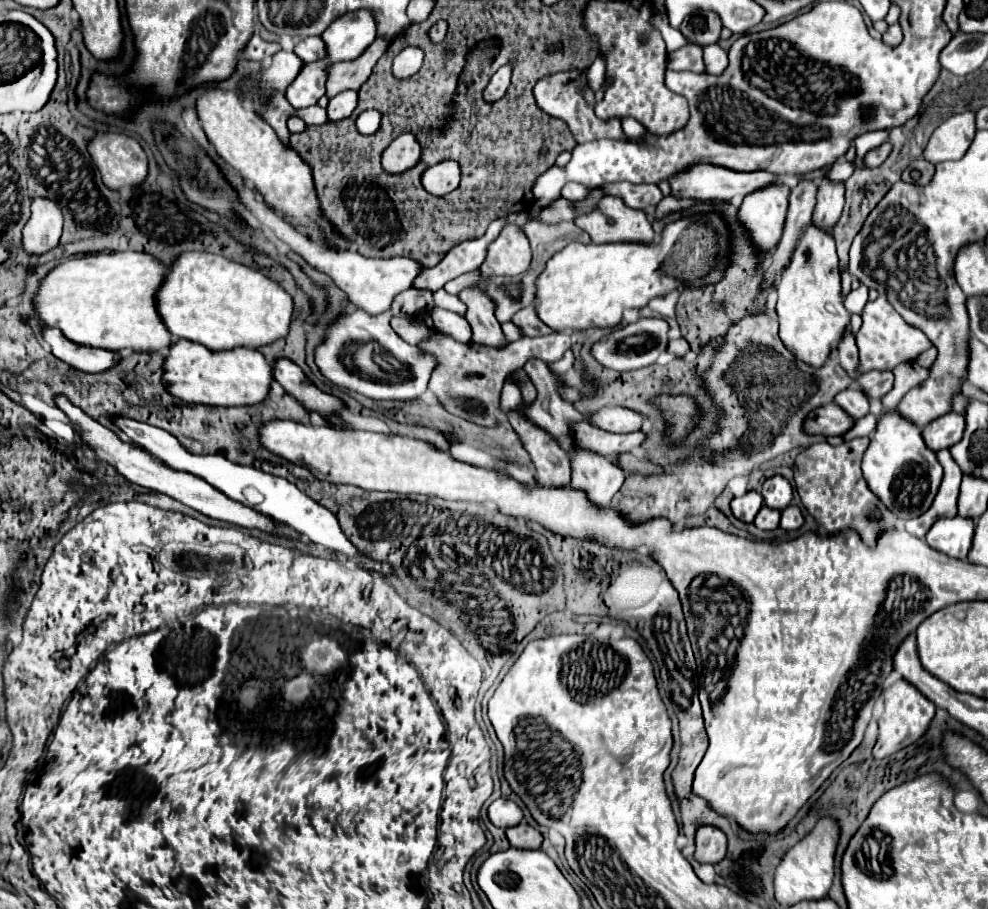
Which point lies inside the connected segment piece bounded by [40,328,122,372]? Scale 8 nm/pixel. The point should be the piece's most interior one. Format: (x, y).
(86, 359)

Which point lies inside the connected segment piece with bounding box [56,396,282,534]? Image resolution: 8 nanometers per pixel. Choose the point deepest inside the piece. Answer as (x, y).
(135, 464)

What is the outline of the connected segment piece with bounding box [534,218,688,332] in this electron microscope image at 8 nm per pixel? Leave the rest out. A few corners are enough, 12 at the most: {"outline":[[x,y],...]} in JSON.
{"outline":[[660,244],[562,248],[536,282],[554,332],[616,328],[670,294]]}

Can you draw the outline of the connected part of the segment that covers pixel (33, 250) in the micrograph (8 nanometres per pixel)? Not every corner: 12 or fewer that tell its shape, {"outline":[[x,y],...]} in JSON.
{"outline":[[32,200],[24,250],[44,254],[62,234],[60,206]]}

